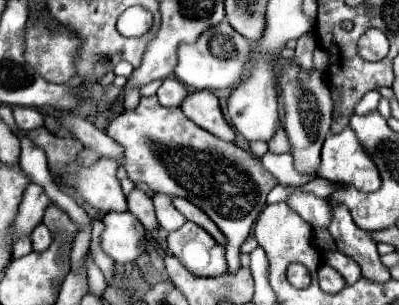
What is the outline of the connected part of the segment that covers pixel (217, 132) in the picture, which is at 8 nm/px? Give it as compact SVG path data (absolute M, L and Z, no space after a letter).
M210 90L192 92L186 98L186 104L182 104L180 108L194 124L208 130L210 134L222 138L224 142L234 142L236 140L236 132L226 122L224 114L220 110L220 102Z

